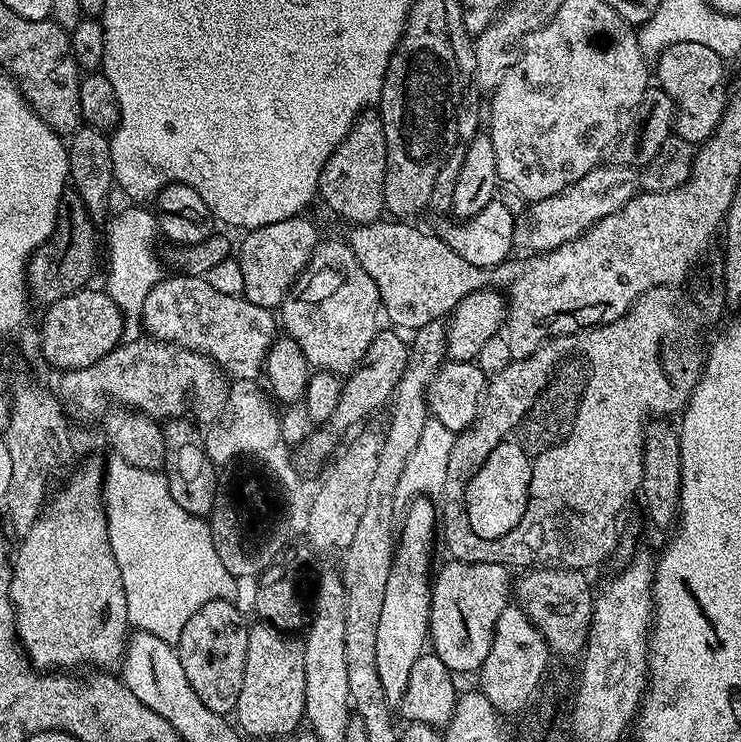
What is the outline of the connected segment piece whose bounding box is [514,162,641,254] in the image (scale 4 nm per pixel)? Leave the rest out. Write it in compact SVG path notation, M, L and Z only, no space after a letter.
M608 162L597 166L578 178L572 188L554 194L550 198L533 200L527 205L524 213L516 216L514 226L514 245L524 254L549 252L574 238L578 238L586 230L590 230L602 218L622 210L626 202L630 202L641 191L637 169L626 168L623 164Z

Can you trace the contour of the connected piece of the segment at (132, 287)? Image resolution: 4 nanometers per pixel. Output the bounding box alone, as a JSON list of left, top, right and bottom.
[104,204,164,343]

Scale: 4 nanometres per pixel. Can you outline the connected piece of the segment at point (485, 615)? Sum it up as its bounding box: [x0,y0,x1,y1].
[428,559,514,674]

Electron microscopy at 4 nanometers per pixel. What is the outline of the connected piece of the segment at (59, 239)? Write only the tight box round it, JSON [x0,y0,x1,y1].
[28,190,97,306]

